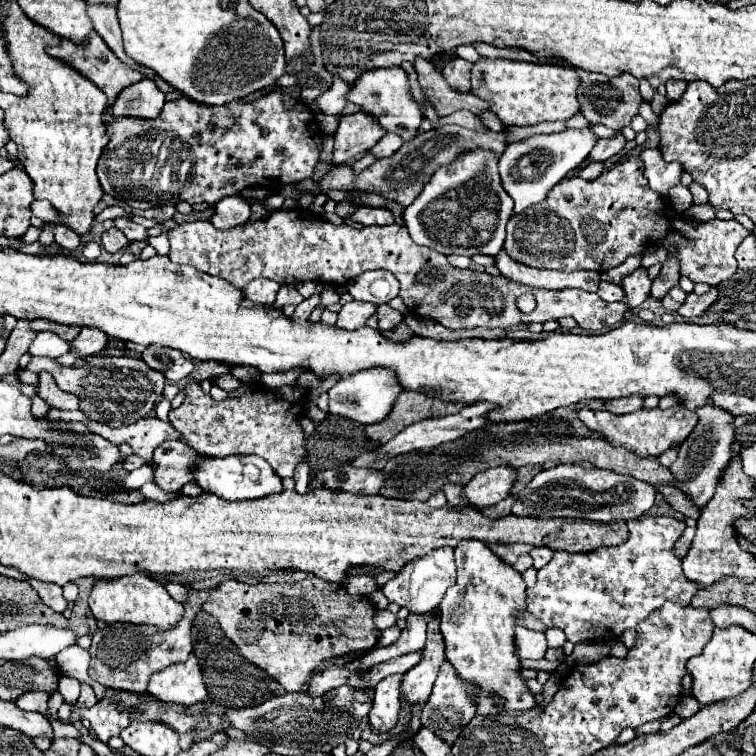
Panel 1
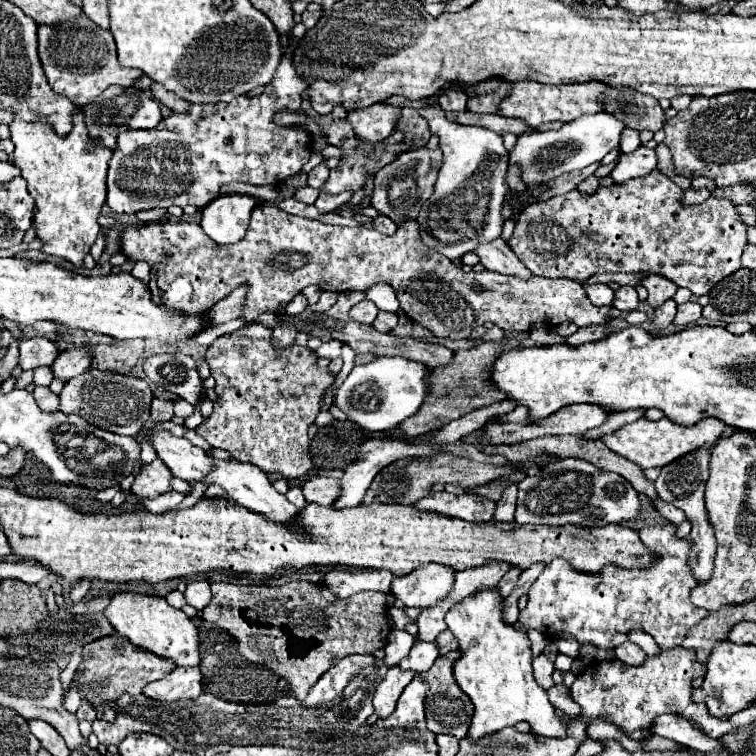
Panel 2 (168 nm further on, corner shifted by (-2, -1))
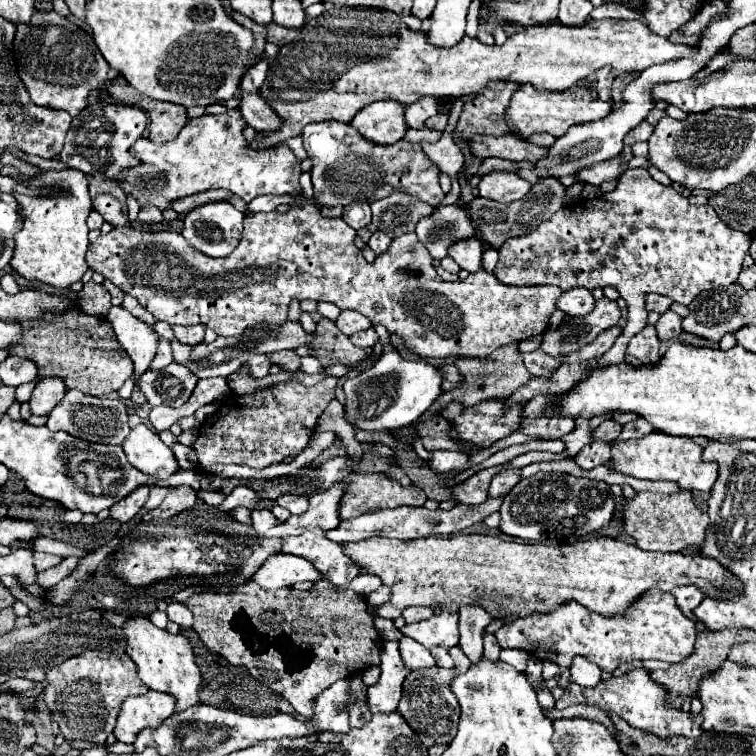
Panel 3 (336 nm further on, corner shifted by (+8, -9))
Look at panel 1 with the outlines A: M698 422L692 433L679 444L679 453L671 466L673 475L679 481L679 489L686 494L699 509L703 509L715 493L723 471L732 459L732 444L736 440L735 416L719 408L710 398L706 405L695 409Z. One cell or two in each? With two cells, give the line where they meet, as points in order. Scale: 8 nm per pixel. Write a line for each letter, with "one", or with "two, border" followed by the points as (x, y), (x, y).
A: one

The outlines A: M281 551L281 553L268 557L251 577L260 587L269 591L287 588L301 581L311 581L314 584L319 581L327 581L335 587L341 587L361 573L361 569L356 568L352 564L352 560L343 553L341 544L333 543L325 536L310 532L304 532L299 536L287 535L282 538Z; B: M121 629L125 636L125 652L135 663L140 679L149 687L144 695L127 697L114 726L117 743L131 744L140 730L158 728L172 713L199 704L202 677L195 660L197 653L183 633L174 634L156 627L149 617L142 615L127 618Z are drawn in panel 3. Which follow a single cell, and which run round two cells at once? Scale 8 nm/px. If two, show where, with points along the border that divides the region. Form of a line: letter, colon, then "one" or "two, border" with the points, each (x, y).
A: two, border (282, 552), (302, 556), (307, 559), (327, 580)
B: two, border (149, 690), (159, 690), (170, 694), (176, 701), (176, 711)

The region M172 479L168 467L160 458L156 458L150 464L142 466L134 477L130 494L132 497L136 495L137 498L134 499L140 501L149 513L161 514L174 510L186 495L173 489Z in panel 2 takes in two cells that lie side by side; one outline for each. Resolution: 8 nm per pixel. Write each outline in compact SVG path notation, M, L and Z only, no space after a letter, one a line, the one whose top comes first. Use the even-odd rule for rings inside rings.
M156 458L150 464L142 466L138 475L134 477L130 494L132 497L136 495L136 501L156 500L173 488L172 479L168 467L160 458Z
M172 488L156 500L141 500L140 503L144 506L145 511L154 514L161 514L177 508L183 501L184 497L186 497L184 493L180 493Z

